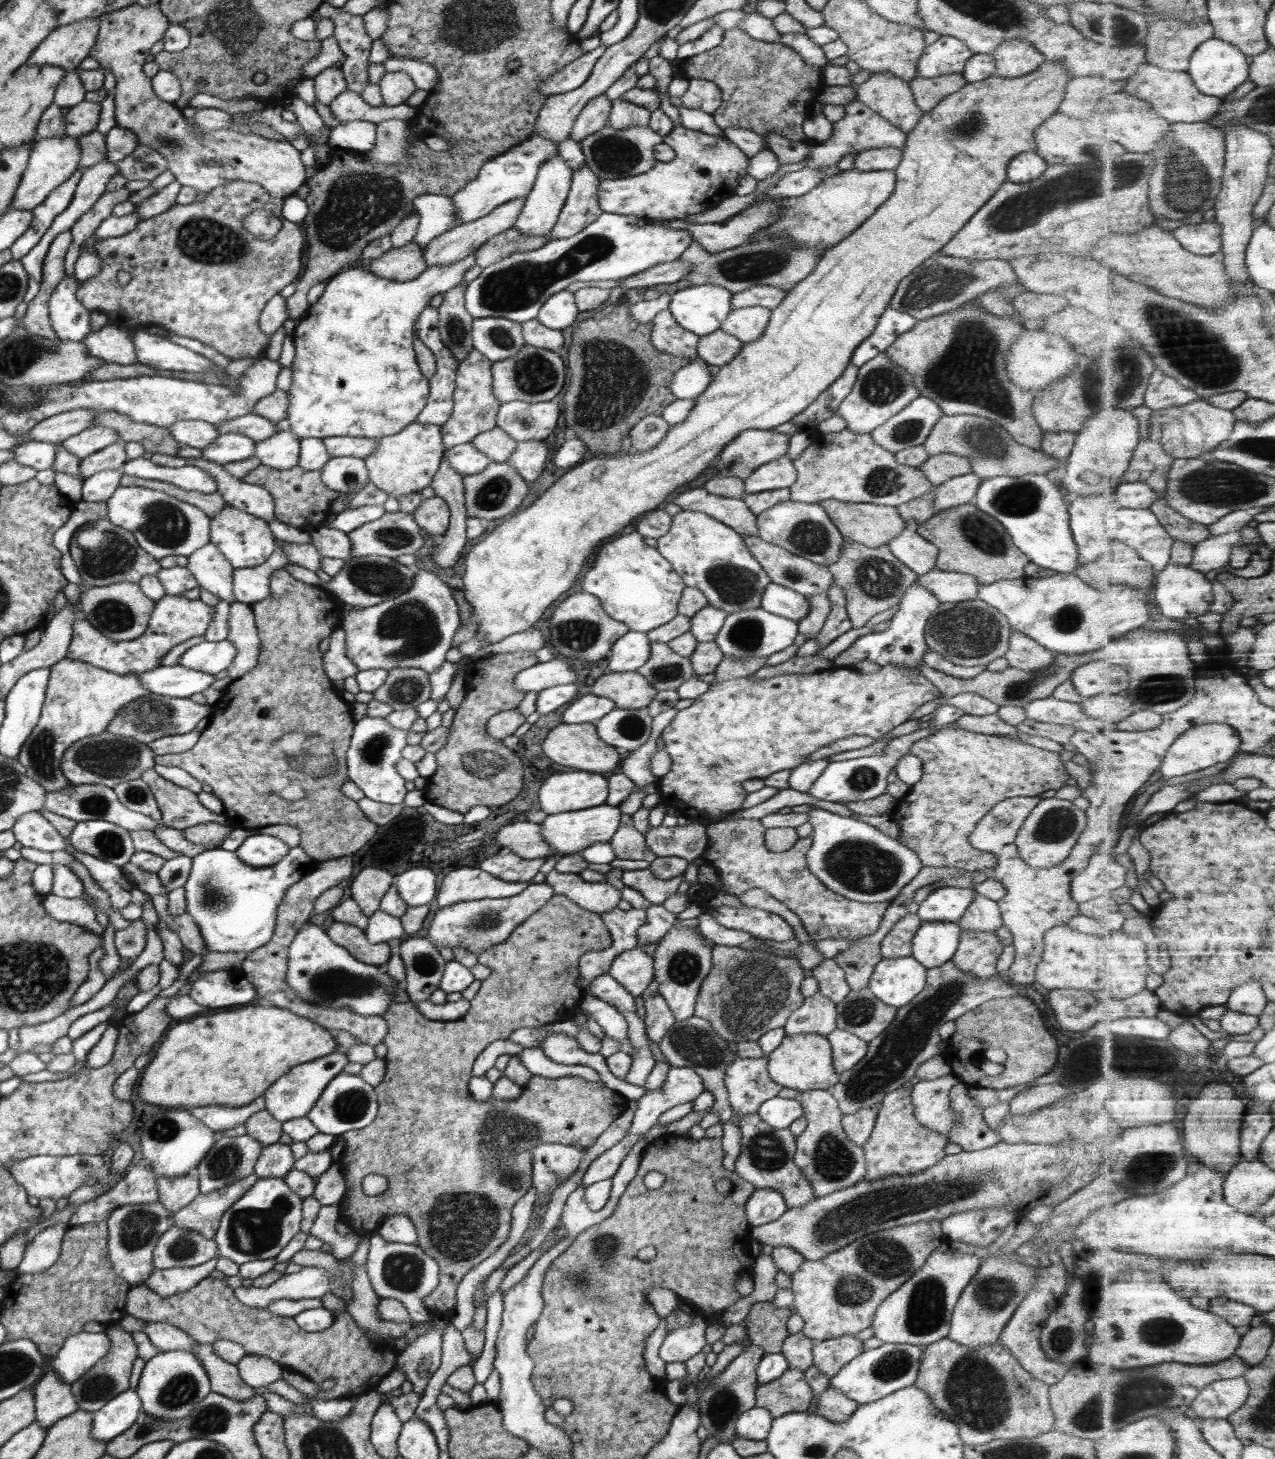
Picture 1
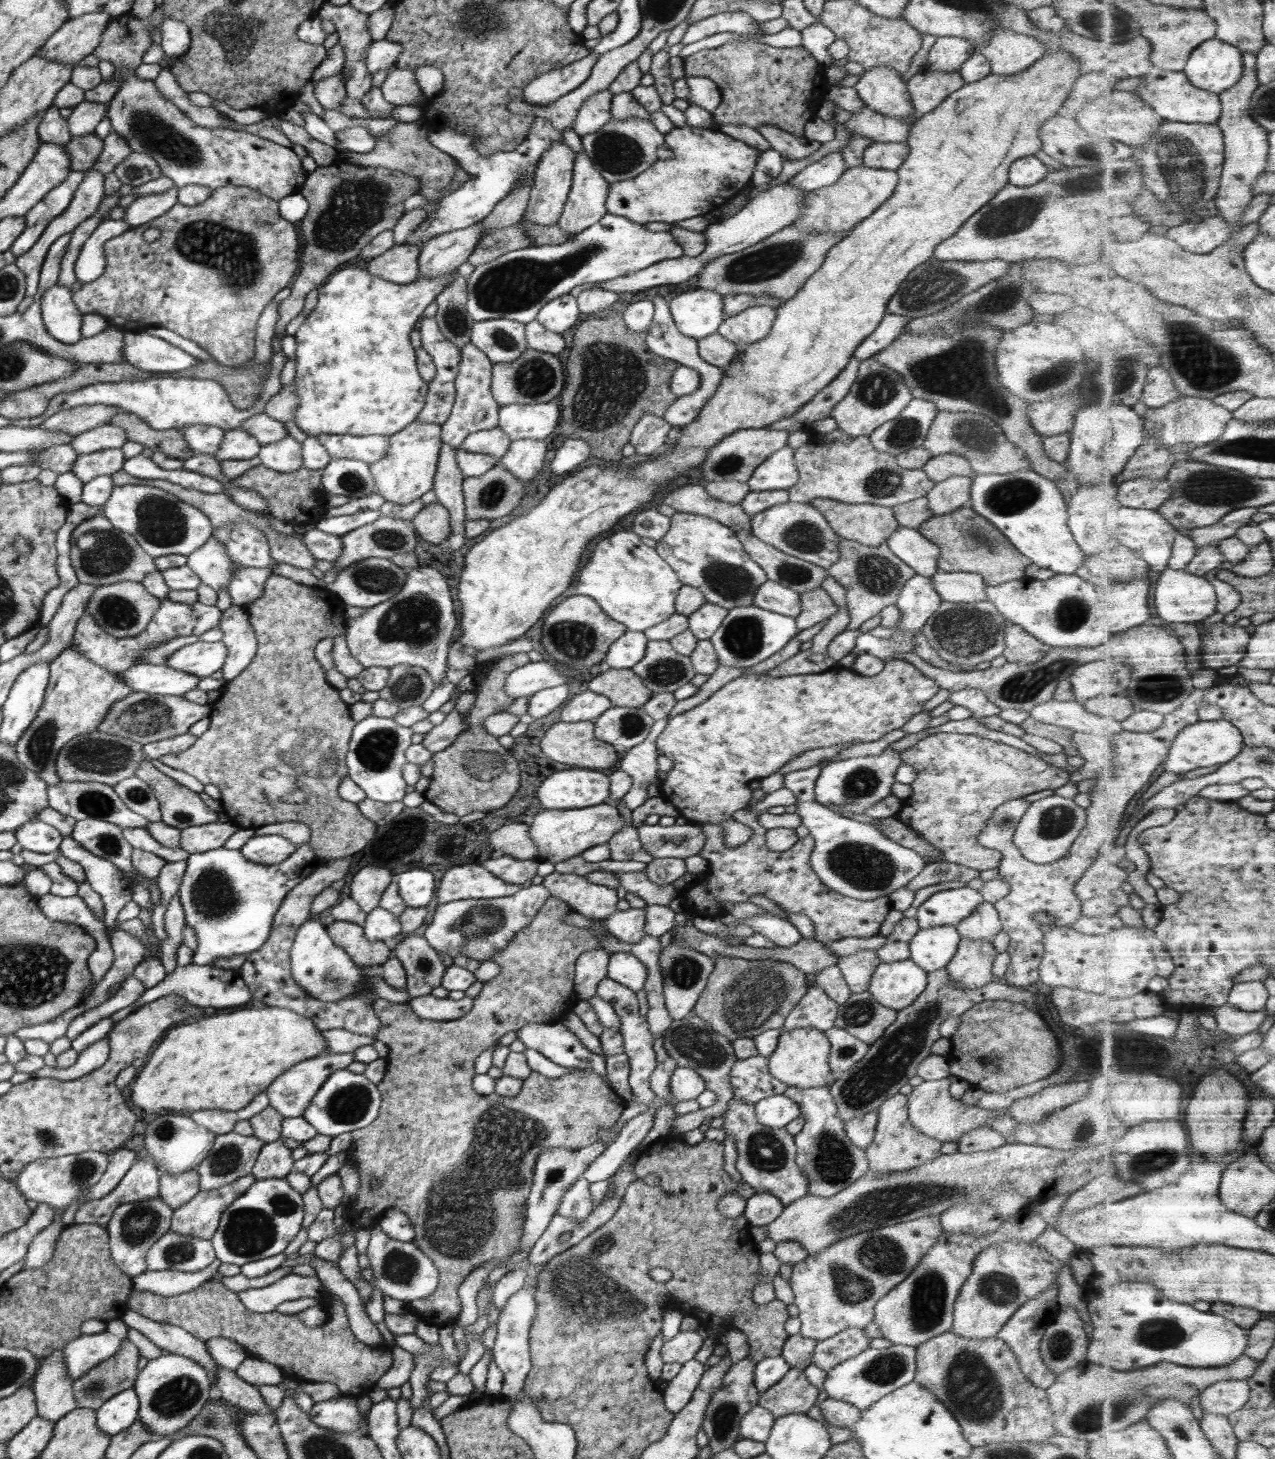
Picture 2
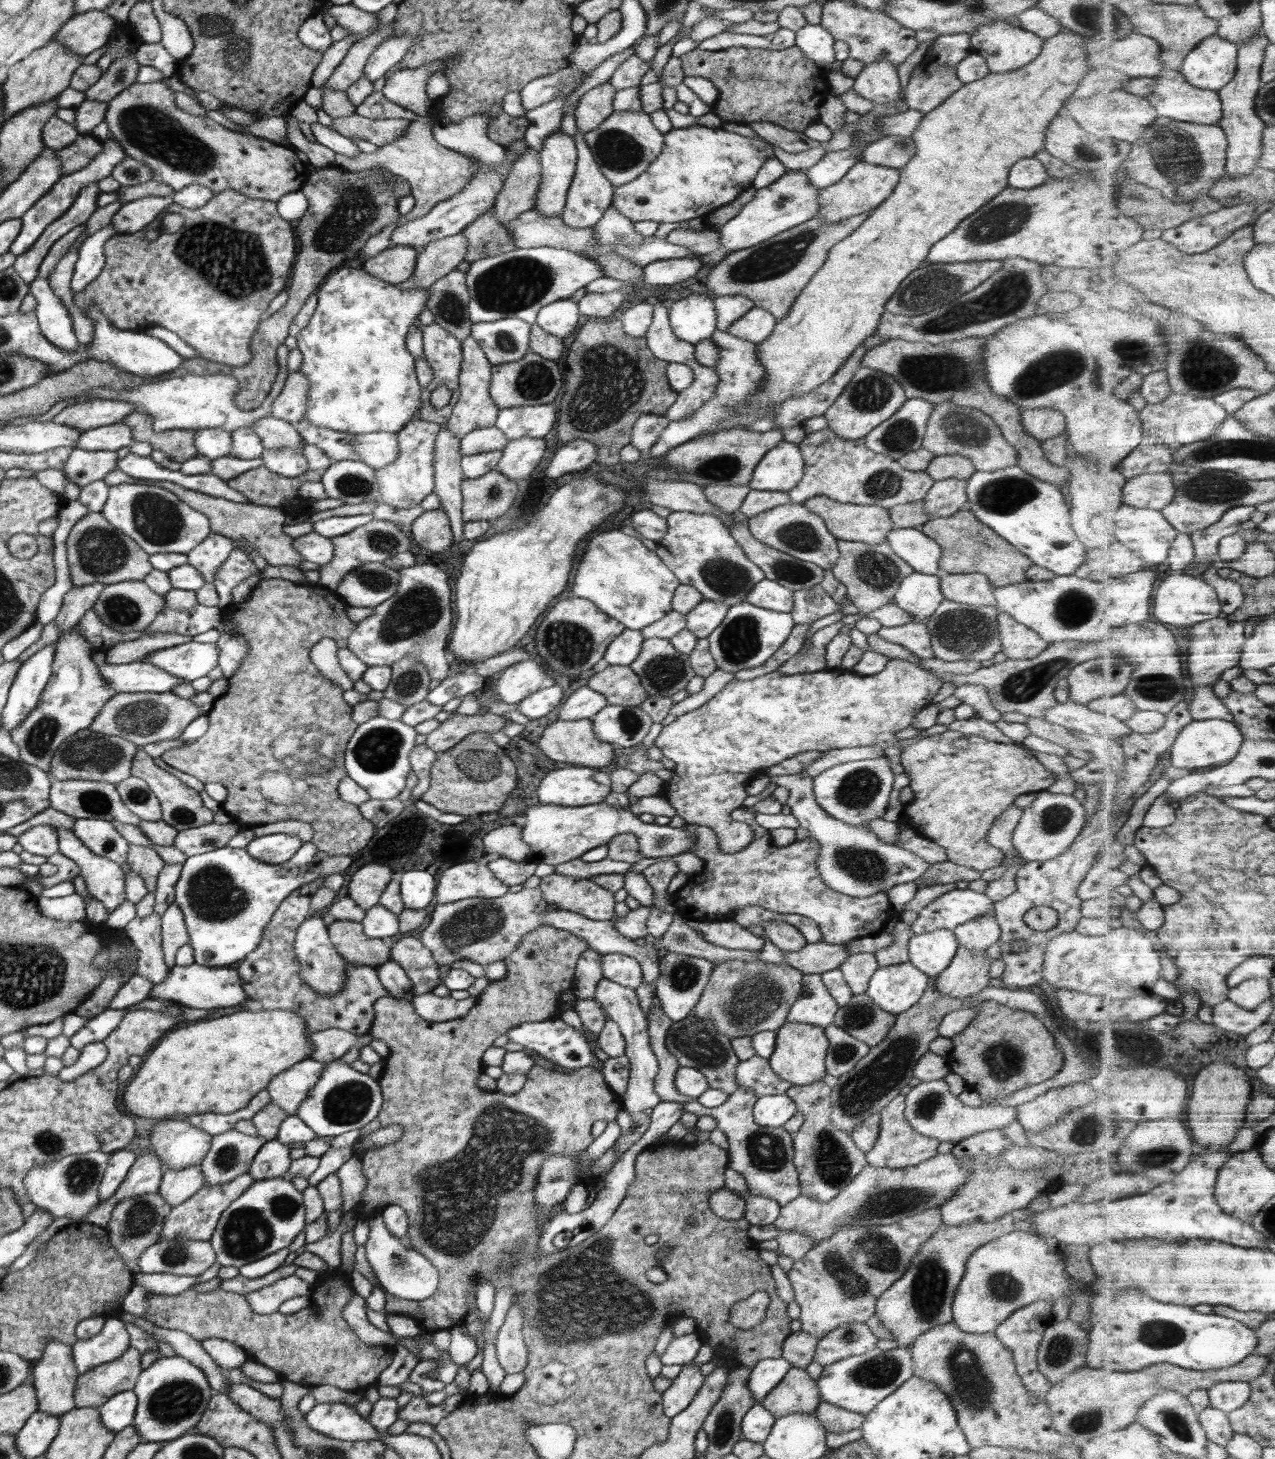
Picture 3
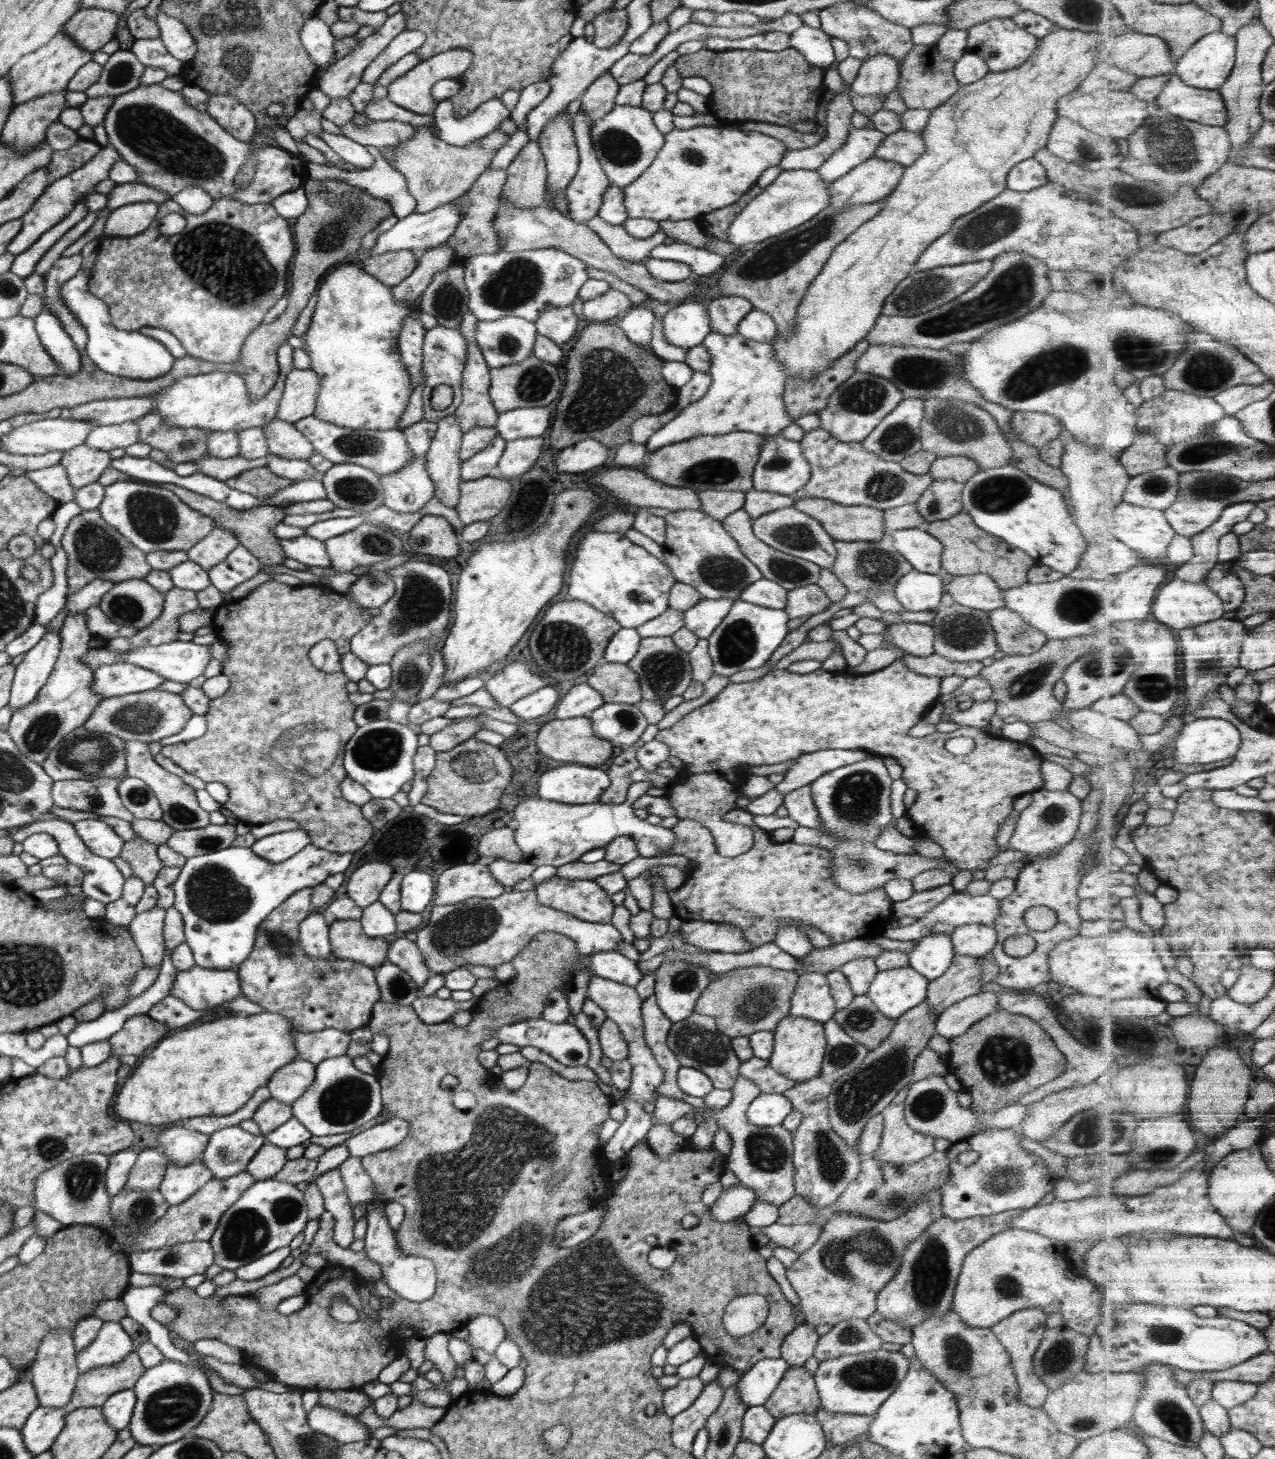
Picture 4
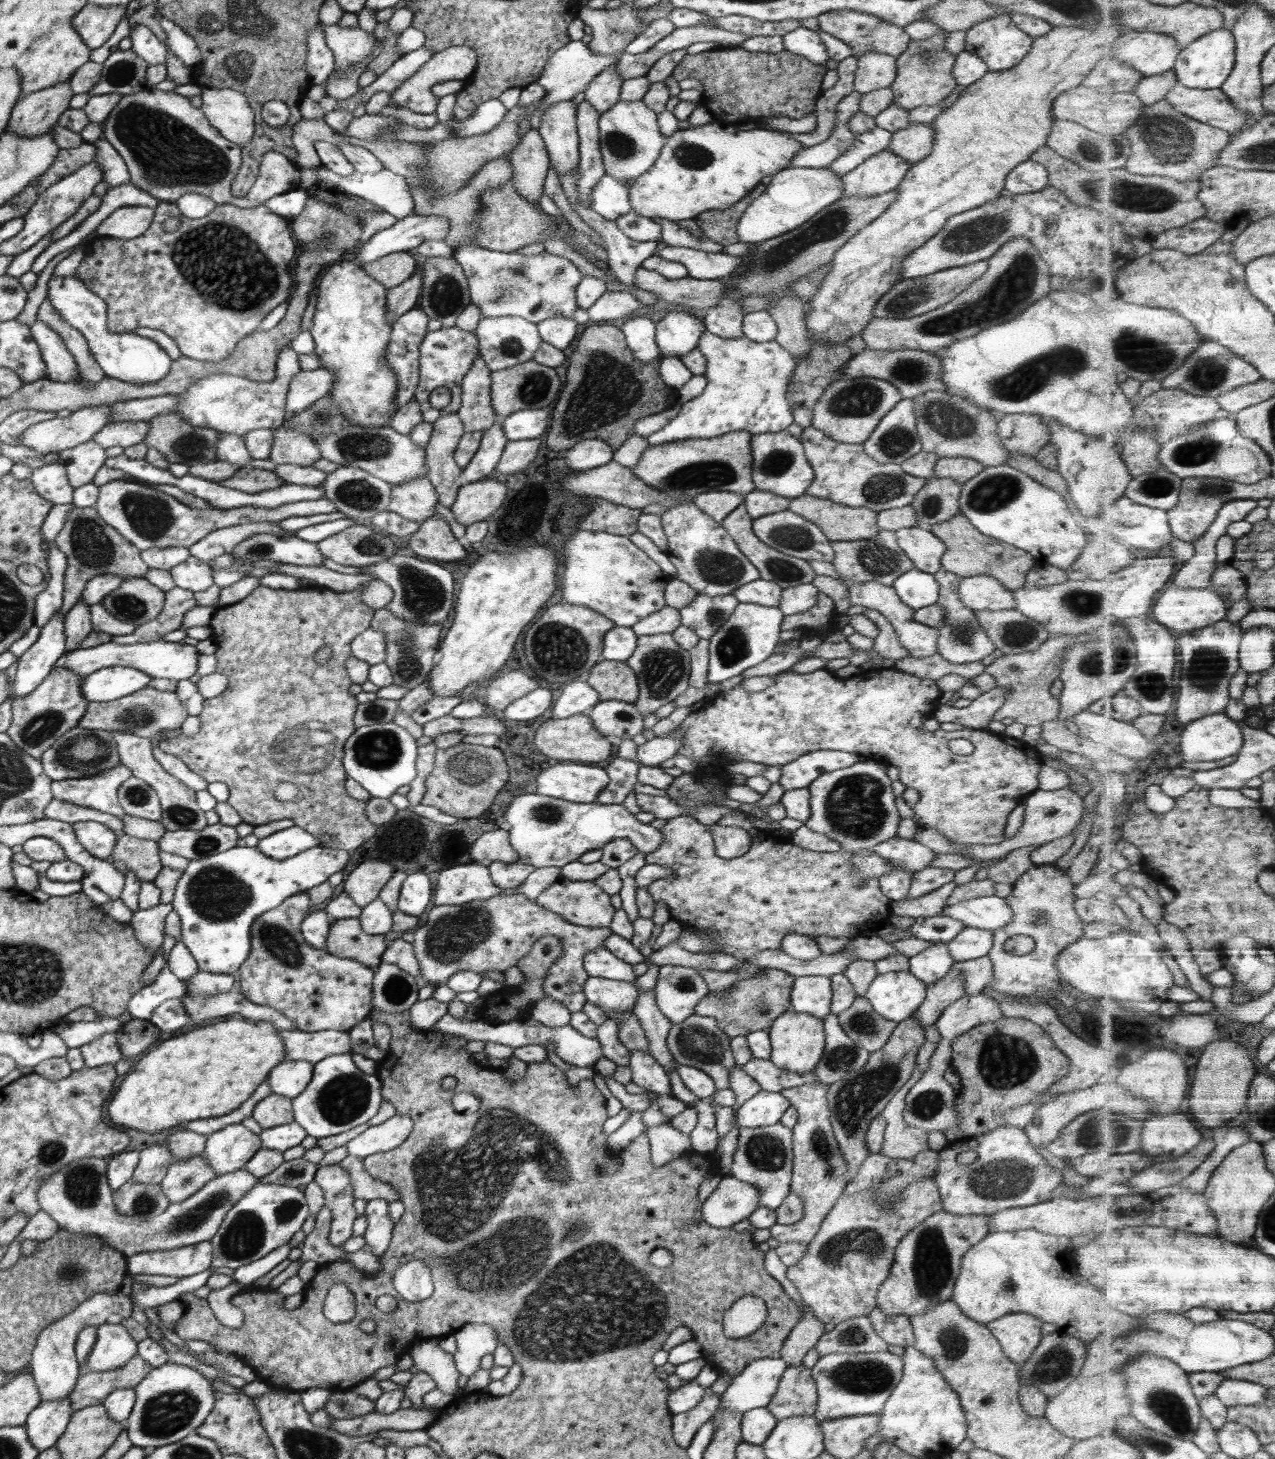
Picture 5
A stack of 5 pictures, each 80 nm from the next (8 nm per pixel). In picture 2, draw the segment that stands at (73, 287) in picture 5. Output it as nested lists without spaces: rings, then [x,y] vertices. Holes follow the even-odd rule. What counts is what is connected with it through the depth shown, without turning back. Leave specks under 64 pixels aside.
[[[102,220],[97,228],[90,234],[82,246],[75,263],[77,286],[96,280],[105,269],[104,243],[112,237],[126,232],[132,226],[123,220]],[[146,330],[125,331],[124,333],[124,363],[130,364],[146,372],[182,372],[196,366],[200,360],[186,354],[165,340],[150,336]]]

